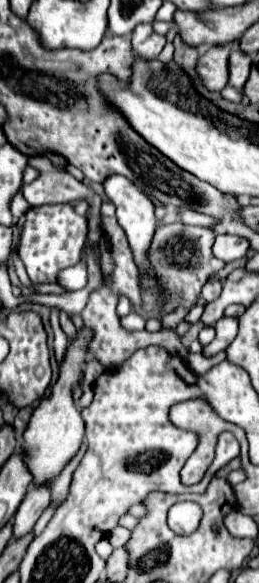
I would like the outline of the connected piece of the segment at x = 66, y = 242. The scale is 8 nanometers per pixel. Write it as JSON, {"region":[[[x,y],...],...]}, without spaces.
{"region":[[[69,203],[31,207],[25,217],[27,221],[19,243],[19,255],[27,275],[33,283],[55,283],[61,269],[79,263],[81,247],[87,237],[87,221],[83,215],[77,215]]]}

